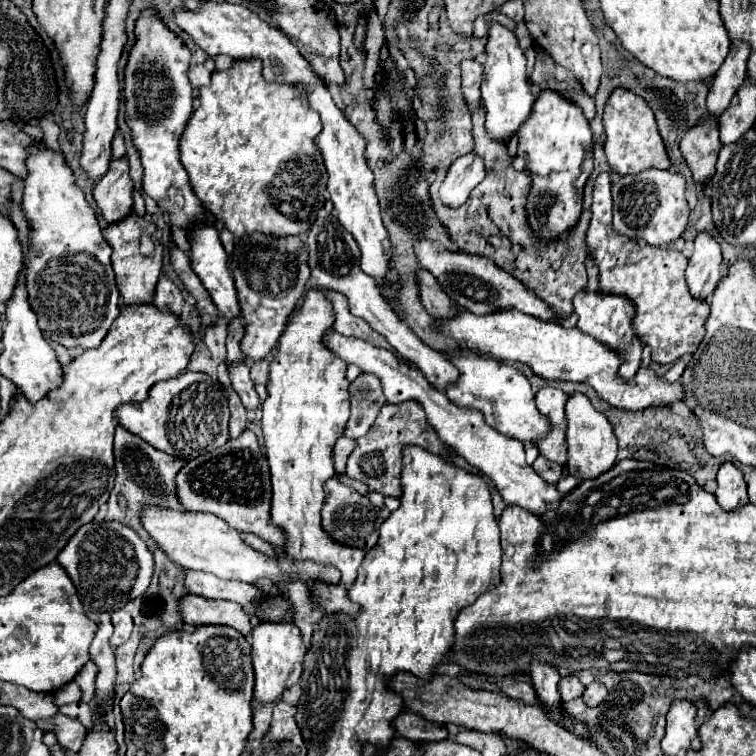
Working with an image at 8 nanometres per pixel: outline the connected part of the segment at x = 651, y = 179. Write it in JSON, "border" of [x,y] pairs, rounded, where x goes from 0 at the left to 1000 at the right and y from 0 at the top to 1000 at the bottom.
{"border":[[[852,225],[847,230],[831,230],[820,233],[810,243],[810,265],[812,265],[812,304],[817,310],[825,310],[836,317],[849,315],[862,325],[881,325],[884,320],[902,312],[907,296],[910,296],[910,270],[905,262],[905,233],[894,225]]]}

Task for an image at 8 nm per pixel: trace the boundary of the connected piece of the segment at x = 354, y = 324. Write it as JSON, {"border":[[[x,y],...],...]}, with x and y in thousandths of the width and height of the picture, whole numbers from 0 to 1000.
{"border":[[[426,381],[426,386],[439,399],[439,407],[442,407],[442,437],[444,439],[452,439],[455,444],[474,444],[474,447],[500,444],[500,442],[492,439],[492,434],[484,426],[474,423],[474,418],[468,418],[463,413],[463,407],[458,407],[458,394],[450,386],[437,386],[434,381]]]}

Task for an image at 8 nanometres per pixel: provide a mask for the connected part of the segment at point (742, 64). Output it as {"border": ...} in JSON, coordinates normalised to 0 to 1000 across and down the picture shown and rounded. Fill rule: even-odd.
{"border":[[[979,53],[968,56],[966,71],[960,74],[958,85],[947,95],[947,101],[942,103],[939,116],[937,116],[934,140],[937,140],[939,153],[952,156],[955,148],[966,140],[966,135],[971,130],[971,122],[976,122],[976,116],[981,114],[981,108],[987,103],[989,71],[992,71],[989,58],[984,58]]]}

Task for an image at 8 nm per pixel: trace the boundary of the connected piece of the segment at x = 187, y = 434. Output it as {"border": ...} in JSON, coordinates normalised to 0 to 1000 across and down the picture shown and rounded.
{"border":[[[243,492],[235,500],[209,505],[198,513],[196,529],[185,534],[161,534],[153,545],[159,563],[185,577],[206,595],[251,608],[265,595],[280,595],[299,587],[302,577],[302,519],[278,495]]]}

